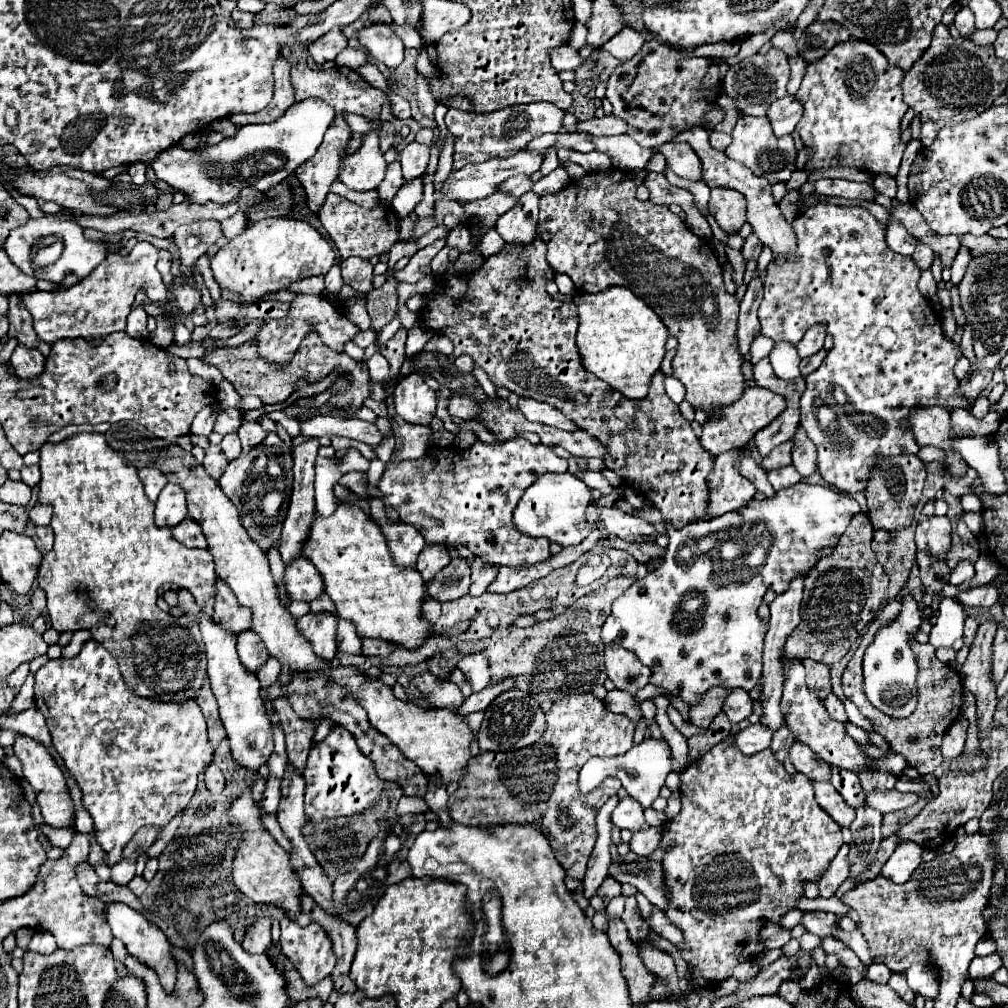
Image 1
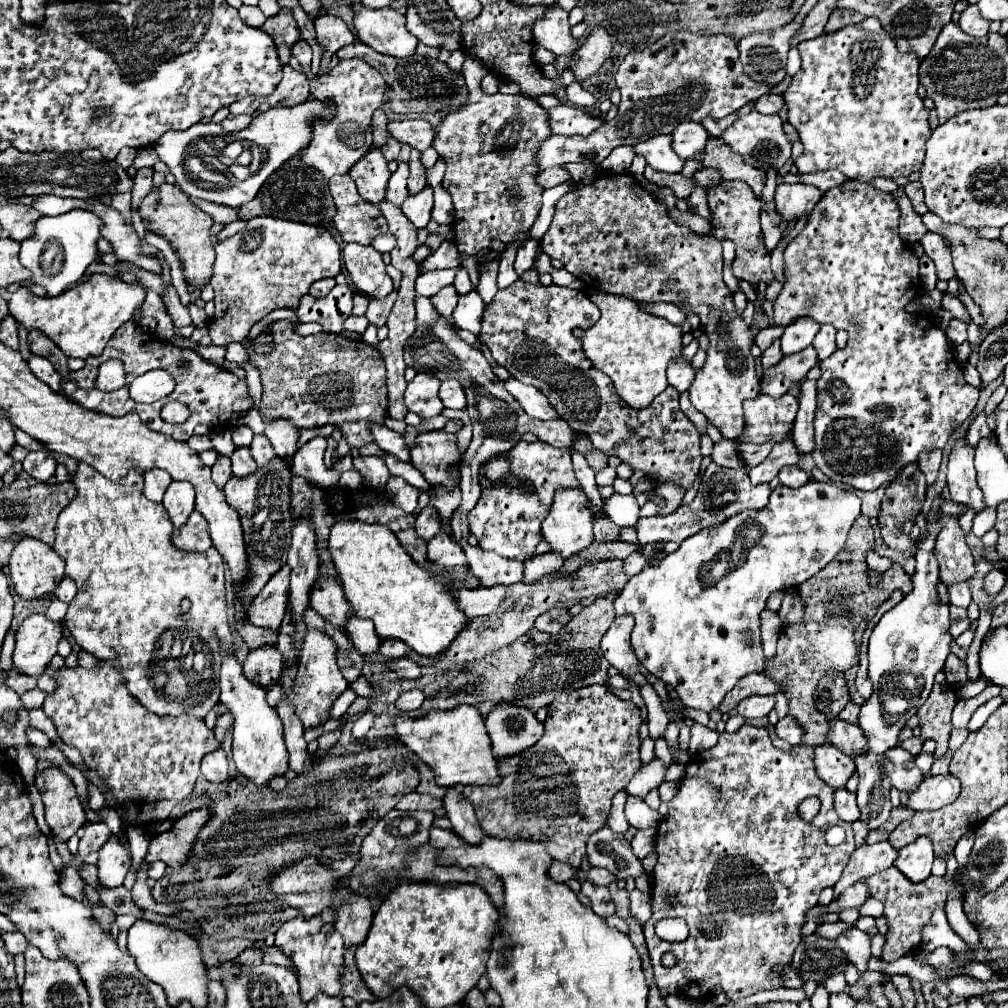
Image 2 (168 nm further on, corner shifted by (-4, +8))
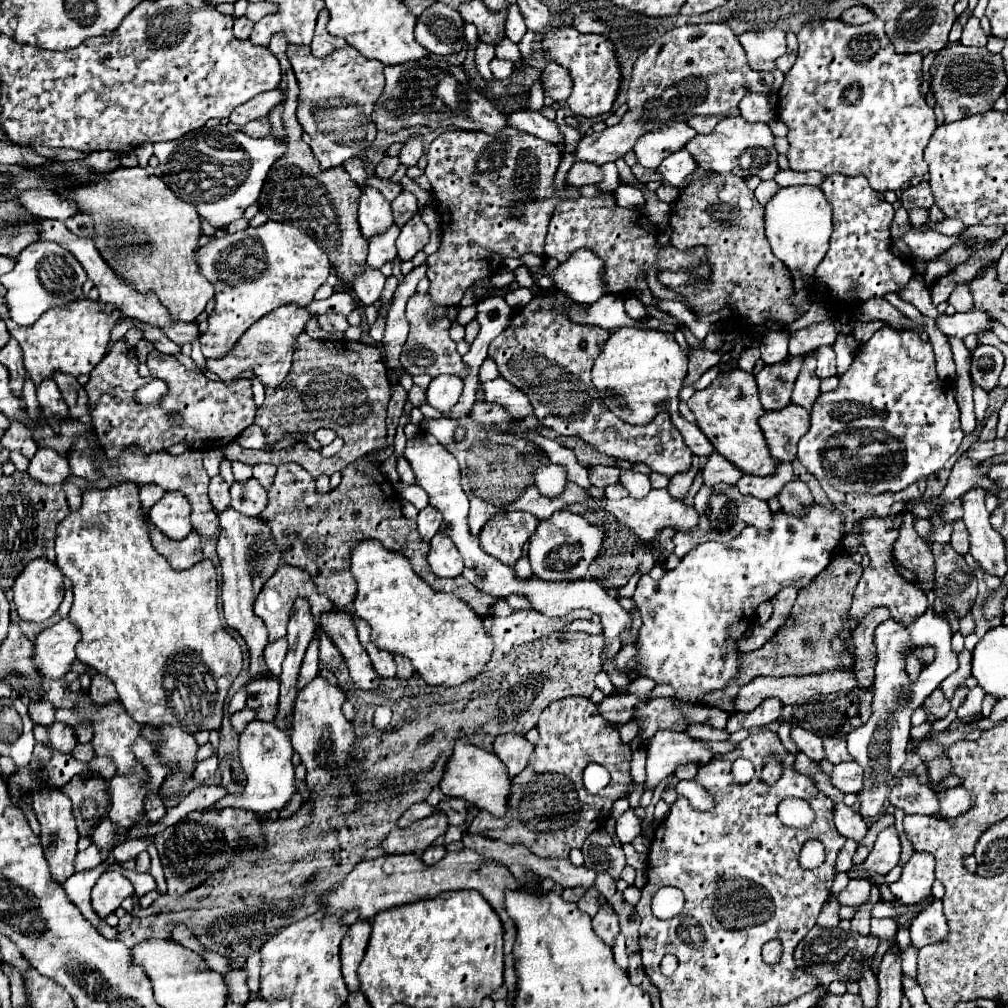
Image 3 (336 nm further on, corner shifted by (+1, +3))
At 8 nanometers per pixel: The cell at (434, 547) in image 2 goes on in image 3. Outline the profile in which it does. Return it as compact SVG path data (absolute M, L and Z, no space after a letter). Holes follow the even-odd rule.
M436 534L432 538L428 562L432 566L432 572L440 578L456 578L464 568L464 560L458 548L454 548L454 542L446 534Z

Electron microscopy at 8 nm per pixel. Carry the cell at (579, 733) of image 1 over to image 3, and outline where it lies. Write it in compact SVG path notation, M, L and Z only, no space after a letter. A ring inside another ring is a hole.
M562 698L552 702L538 720L538 732L540 740L534 748L534 754L522 774L518 774L512 780L510 800L508 800L508 816L498 822L494 828L492 816L488 812L478 812L478 816L470 822L468 834L482 834L486 838L498 838L506 844L524 844L528 846L536 856L542 858L568 858L572 848L582 848L584 840L610 818L610 808L618 798L626 796L626 788L632 782L630 778L630 744L622 744L620 734L616 728L606 726L606 720L598 714L596 704L592 704L588 698ZM588 764L602 764L612 780L604 788L602 794L590 794L582 784L582 772Z

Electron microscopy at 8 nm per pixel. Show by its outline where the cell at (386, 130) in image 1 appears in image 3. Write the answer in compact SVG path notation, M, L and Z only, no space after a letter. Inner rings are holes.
M386 156L386 158L376 166L376 176L378 176L378 178L392 178L394 172L398 170L398 166L400 166L398 158Z

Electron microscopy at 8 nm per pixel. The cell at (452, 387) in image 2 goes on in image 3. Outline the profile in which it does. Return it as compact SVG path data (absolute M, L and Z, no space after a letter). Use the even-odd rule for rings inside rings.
M438 376L432 380L426 392L426 402L446 414L462 394L462 378L460 376Z

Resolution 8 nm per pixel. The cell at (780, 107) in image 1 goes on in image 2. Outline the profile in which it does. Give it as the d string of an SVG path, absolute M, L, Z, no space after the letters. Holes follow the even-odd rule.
M763 95L763 97L757 99L757 103L755 103L755 109L757 109L759 113L767 113L767 115L779 113L783 107L785 107L783 95Z

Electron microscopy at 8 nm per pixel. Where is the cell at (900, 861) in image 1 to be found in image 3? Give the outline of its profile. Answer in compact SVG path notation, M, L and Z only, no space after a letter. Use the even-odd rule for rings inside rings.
M916 852L910 862L902 868L902 878L890 884L890 890L902 904L914 904L932 894L934 884L934 856L926 852Z

